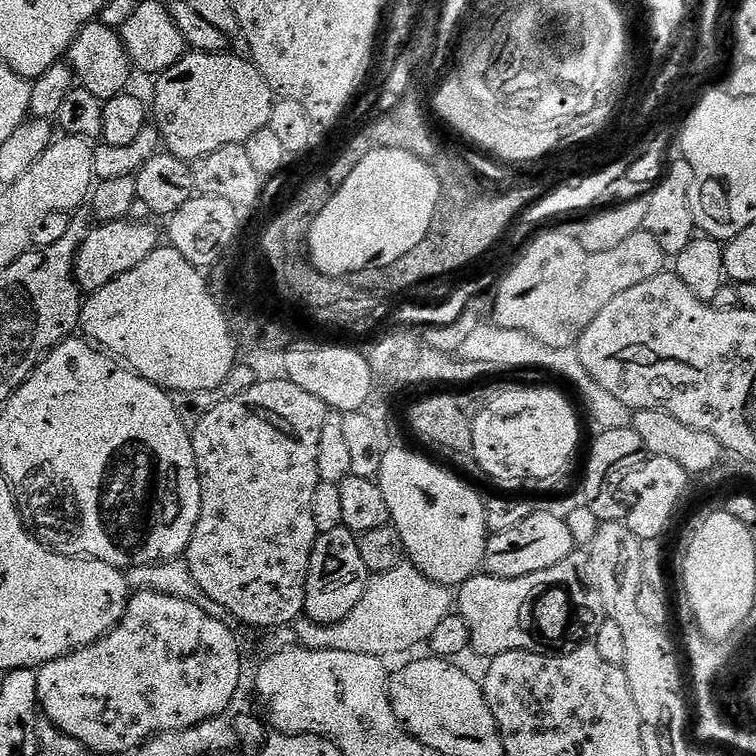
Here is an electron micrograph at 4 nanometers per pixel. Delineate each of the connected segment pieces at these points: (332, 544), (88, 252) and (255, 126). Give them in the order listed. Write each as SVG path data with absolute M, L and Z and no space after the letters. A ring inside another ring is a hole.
M343 526L319 533L308 563L308 577L304 579L304 616L318 624L342 622L358 606L369 579L366 562L362 562L358 551L357 533Z
M131 218L115 220L109 224L97 223L89 231L76 255L76 285L81 293L91 294L102 290L102 286L114 282L116 277L134 270L138 262L150 258L162 240L161 233L159 236L152 226L151 223Z
M189 51L170 70L161 72L156 84L156 112L154 108L154 126L160 131L163 147L172 155L186 161L197 160L222 146L243 144L258 130L267 128L274 103L272 87L262 78L251 59L233 54L206 54Z

